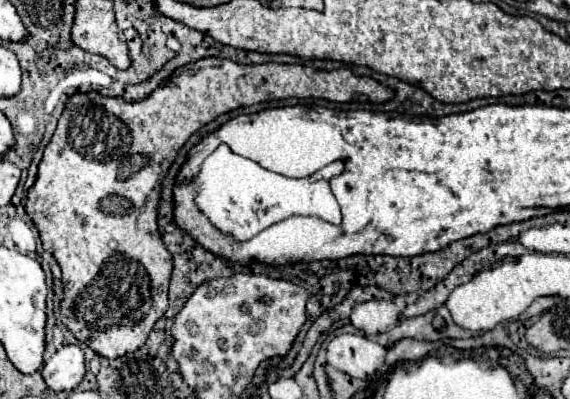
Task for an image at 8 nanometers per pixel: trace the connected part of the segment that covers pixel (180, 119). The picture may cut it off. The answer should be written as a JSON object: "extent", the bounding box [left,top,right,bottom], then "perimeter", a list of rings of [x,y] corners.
{"extent":[26,57,394,359],"perimeter":[[[204,57],[178,67],[160,87],[140,101],[106,97],[98,91],[74,93],[58,119],[58,127],[44,149],[34,185],[28,189],[26,213],[34,221],[42,245],[54,255],[62,269],[64,299],[60,301],[60,321],[70,333],[106,359],[116,359],[140,349],[154,323],[168,309],[168,283],[172,259],[156,227],[156,207],[162,179],[176,159],[178,149],[192,133],[218,115],[262,103],[268,99],[314,97],[336,103],[350,103],[358,97],[384,103],[394,93],[370,77],[356,77],[350,69],[312,69],[304,65],[262,63],[240,65],[222,57]]]}

